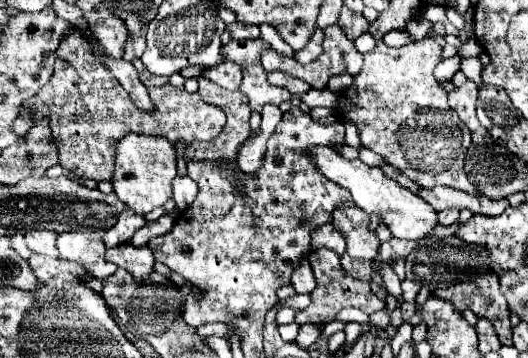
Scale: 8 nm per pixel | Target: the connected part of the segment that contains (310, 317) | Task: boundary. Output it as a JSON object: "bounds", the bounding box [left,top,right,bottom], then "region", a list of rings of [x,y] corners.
{"bounds":[296,250,385,324],"region":[[[316,250],[310,256],[310,262],[312,262],[318,286],[312,292],[312,304],[296,316],[298,324],[306,324],[306,322],[310,322],[310,324],[326,324],[326,322],[332,322],[334,316],[342,308],[348,308],[348,306],[360,308],[360,310],[368,315],[380,311],[385,307],[385,303],[372,294],[368,282],[360,282],[360,280],[356,280],[356,278],[352,278],[352,276],[348,276],[344,272],[344,268],[340,266],[340,256],[336,252],[332,252],[332,250]]]}

